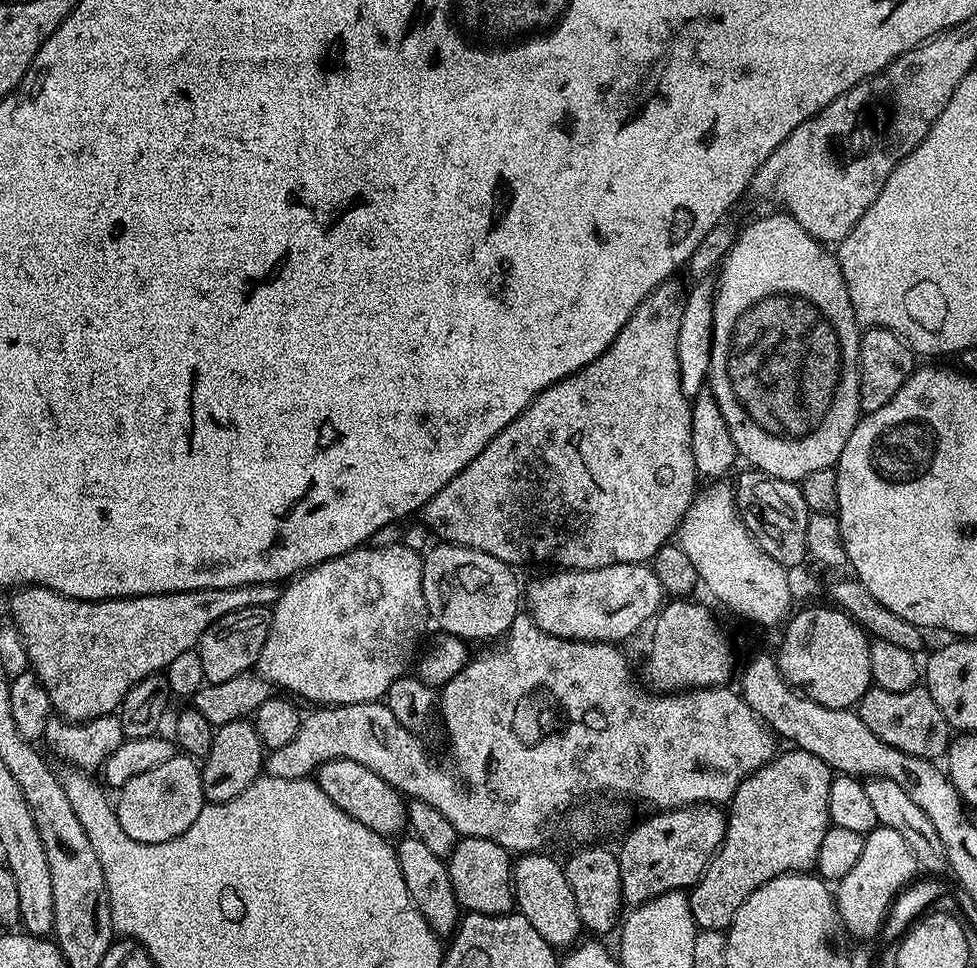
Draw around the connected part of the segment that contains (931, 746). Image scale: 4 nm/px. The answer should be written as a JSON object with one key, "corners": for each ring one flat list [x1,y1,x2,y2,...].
{"corners":[[917,686,910,690,895,692,871,687,861,698,858,711,862,722,870,729,870,734,882,738,886,746,900,750,902,754,912,754,923,760,939,761,947,753,950,743,950,729,938,702,930,698,927,687]]}

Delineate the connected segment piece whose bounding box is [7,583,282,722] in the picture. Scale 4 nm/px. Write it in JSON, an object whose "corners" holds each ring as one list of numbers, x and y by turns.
{"corners":[[248,584,246,587,234,588,207,588,202,591,190,592,163,592,157,596,127,596,121,600,75,600,69,596,58,594,49,588,37,588,35,586,25,586,15,589,11,593,12,596,8,600,8,612,16,629,20,632,20,637,26,648,28,662,31,671,35,672,36,677,42,682,42,686,46,690,46,694,52,703,52,711,57,717,73,722,83,722,93,720,99,716,111,716,119,709,121,702,126,698,126,694,138,682,142,682,142,678,154,676,163,673,170,666,170,662,174,662,174,658,178,658,178,654,186,654,193,651,197,647,202,634,217,621,218,618,225,617,226,614,237,613,238,610,248,608,268,608,278,600,281,587,275,584]]}

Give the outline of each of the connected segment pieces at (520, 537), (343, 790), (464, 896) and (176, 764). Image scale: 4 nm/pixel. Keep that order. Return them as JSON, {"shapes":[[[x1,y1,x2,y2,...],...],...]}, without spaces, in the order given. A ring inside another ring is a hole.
{"shapes":[[[670,279,665,282,665,284,660,284,652,291,651,294,647,296,645,300,639,304,634,310,634,314,630,314,630,318,626,322,626,326,622,326,622,330,618,330,618,334,614,338,614,342,609,346,604,353,602,353,598,358,594,358,594,362,590,362,582,370,578,370,574,375,567,376,565,380,559,380,556,384,550,385,548,388,543,388,539,394,534,397,531,404,528,405,526,410,522,410,522,414,518,414,518,418,514,418,514,422,510,422,510,426,506,426,502,431,500,431,492,441,487,444,482,450,482,454,478,454,478,458,474,458,474,462,470,462,468,465,460,471,454,478,450,478,448,483,448,488,443,488,438,490,438,494,434,494,434,498,430,502,426,502,422,509,422,517,428,523,428,528,433,532,434,535,440,536,441,541,448,542,455,545,460,545,462,547,473,548,483,552,484,554,493,555,494,558,500,559,502,562,511,565,518,566,518,564,544,564,549,560,552,564,558,564,554,566,559,566,561,569,576,569,578,571,594,570,598,567,614,566,620,563,636,563,643,564,645,562,651,561,652,557,655,556,658,549,663,546,663,544,669,543,677,535,678,529,680,527,680,521,683,520,684,515,688,513,688,508,691,506,693,500,696,499,698,495,698,487,696,488,696,483,698,483,698,477,696,474,696,468,694,464,694,455,691,454,691,410,692,406,690,403,690,398,682,390,682,382,680,381,680,375,678,374,678,330,682,326,682,310,684,309,684,301,682,299,682,288,676,285,677,281,675,279],[484,491,484,496,476,496,476,492],[476,515,485,516,488,521,484,524,484,529,480,532,480,524,476,521],[448,516,453,520,454,523,460,524,456,528,456,533,452,536,452,528,448,525]],[[326,762,316,769,314,783,332,807,337,808,343,815,354,818,365,830,376,832,382,838,392,838,405,831,408,823,405,797,395,792,382,778,378,778,374,770,366,770,366,766,361,766,359,762]],[[465,836,454,846,446,863,450,874,450,886,454,886,454,894,465,913,501,916,513,911,516,903,516,894,512,891,514,860,505,848,498,846,498,842]],[[177,754,170,758,170,762,162,762,162,766,126,781,118,789,117,796,120,797,114,800,122,830,126,830,134,842,146,842,149,846,179,840,184,832,190,830,190,826,196,824,206,807,200,769,201,765,193,757]]]}

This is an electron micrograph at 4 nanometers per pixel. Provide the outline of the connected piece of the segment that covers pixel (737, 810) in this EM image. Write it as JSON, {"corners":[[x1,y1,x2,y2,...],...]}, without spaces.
{"corners":[[801,748,787,751,773,756,770,763,763,764,757,772,746,777,732,795,720,850,700,875,700,881,687,893,690,914,694,914,697,929,723,933,731,926,738,906,742,906,744,899,758,890,758,886,790,872,811,873,815,869,818,846,822,846,822,838,826,838,826,830,830,827,828,803,834,773,822,758,814,758,814,754,803,752]]}

